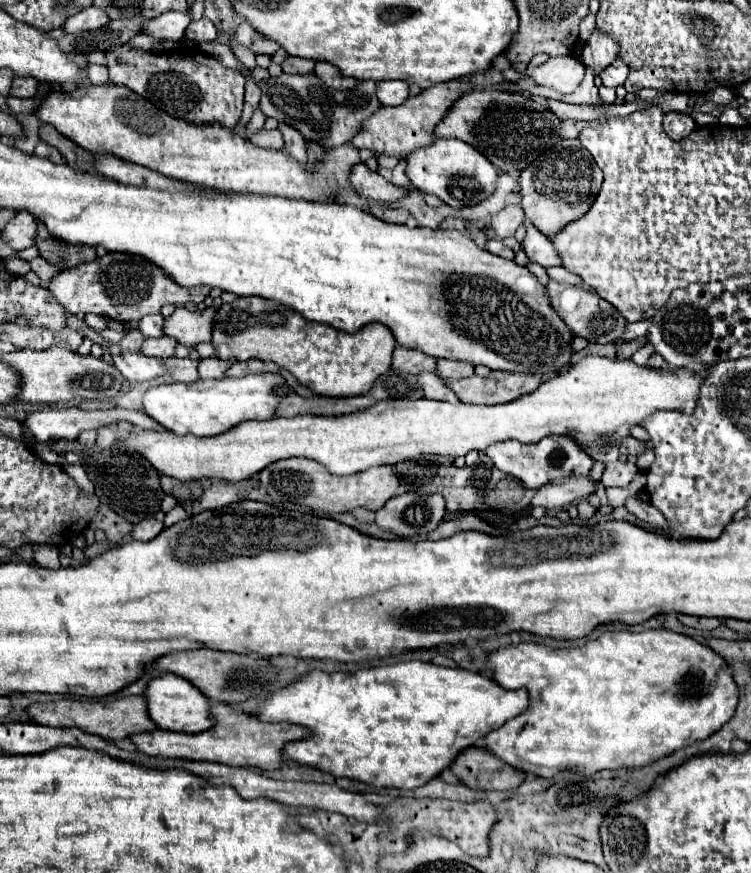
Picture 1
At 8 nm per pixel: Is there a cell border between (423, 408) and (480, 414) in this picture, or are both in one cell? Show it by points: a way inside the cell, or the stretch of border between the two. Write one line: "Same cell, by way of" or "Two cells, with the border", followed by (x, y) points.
Same cell, by way of (450, 425)

